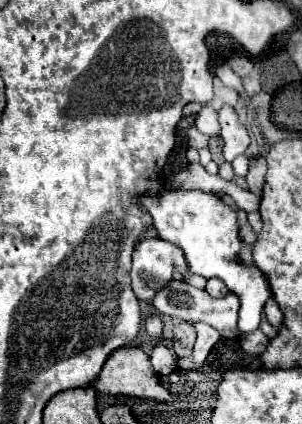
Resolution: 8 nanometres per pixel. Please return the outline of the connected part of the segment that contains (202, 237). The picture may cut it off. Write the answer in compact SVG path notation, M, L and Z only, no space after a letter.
M160 191L136 195L138 207L152 217L152 227L158 239L168 241L182 249L184 259L192 273L206 279L218 277L224 281L228 291L240 299L238 331L248 335L258 329L260 315L271 291L263 273L256 266L245 266L238 259L240 235L236 211L226 205L218 195L206 191Z

